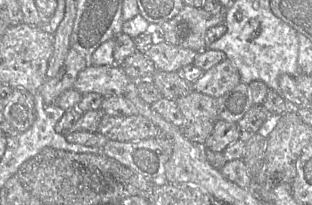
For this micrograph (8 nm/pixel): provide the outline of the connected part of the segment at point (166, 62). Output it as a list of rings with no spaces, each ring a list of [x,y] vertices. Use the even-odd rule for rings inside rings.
[[[156,39],[144,53],[154,62],[157,70],[178,72],[183,67],[193,64],[198,52],[175,46],[163,39]]]

